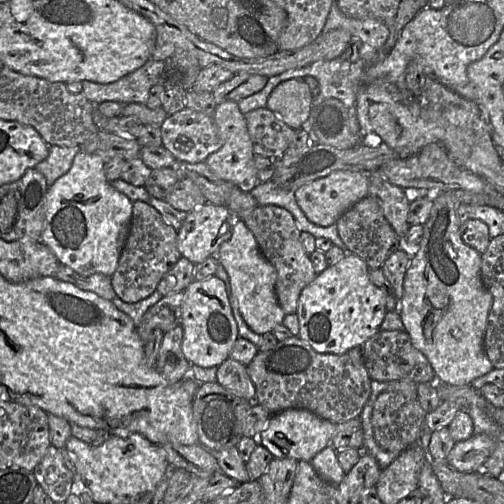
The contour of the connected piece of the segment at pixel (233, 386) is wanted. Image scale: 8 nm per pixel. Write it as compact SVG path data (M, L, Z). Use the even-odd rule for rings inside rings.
M228 357L217 367L217 382L235 395L257 402L255 386L248 374L247 366Z

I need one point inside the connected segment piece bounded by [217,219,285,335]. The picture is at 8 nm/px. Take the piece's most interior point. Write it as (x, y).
(252, 277)

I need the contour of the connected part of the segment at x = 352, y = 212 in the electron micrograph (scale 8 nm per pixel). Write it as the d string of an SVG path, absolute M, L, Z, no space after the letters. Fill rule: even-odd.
M367 195L348 210L336 221L341 240L349 251L363 259L370 269L381 268L385 260L396 250L405 250L405 238L400 238L389 221L385 218L382 208L377 201Z

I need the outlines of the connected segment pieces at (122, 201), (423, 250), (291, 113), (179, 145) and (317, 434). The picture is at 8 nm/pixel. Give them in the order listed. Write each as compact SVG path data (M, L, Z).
M80 150L70 170L48 187L41 240L61 264L77 273L102 273L111 278L129 232L133 201L106 180L104 165L99 155Z
M440 194L434 199L431 215L424 225L418 247L406 249L412 257L404 278L401 318L416 349L430 362L437 381L451 386L465 386L489 373L494 367L485 353L484 336L493 297L481 276L481 253L465 244L460 236L457 209L459 202L452 194Z
M298 78L278 84L270 93L266 108L294 130L304 127L312 109L308 85Z
M184 108L168 115L161 126L162 145L177 160L204 162L219 148L218 129L213 117Z
M289 408L271 415L264 430L261 440L257 437L257 445L263 444L275 458L294 458L297 461L310 461L326 446L331 444L336 431L336 423L323 419L315 413L301 408Z

